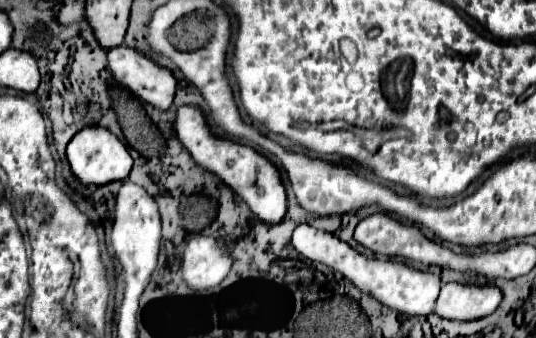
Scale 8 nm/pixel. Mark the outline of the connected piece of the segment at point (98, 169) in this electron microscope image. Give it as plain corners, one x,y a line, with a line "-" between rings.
85,126
83,130
79,130
79,134
75,134
67,144
67,160
71,164
73,174
83,184
97,184
97,186
127,178
133,166
133,158
127,146
103,126

